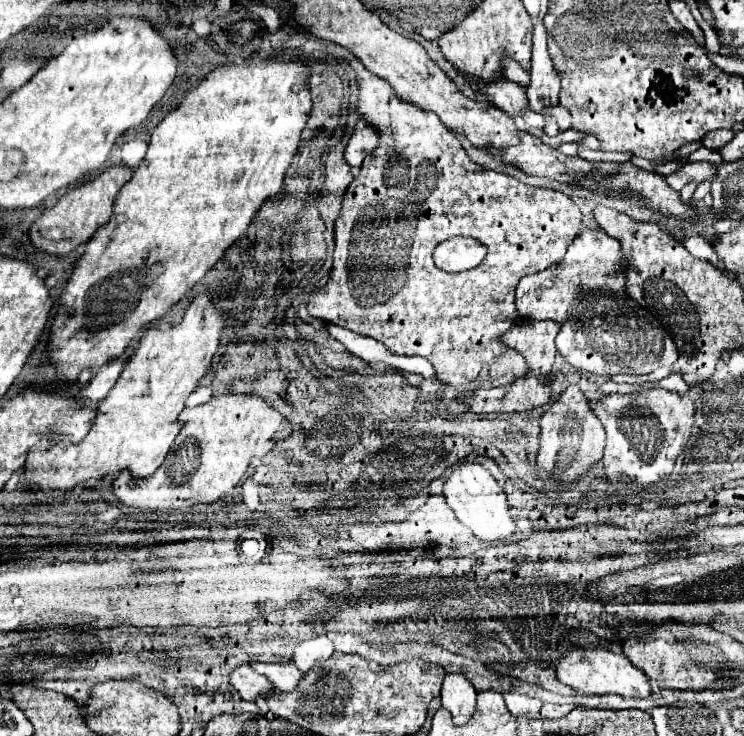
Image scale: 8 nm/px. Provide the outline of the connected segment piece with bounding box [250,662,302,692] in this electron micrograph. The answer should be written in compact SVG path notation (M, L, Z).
M250 662L250 666L252 666L256 672L264 674L264 676L274 684L274 688L276 688L276 690L282 690L282 692L294 690L296 684L298 684L298 680L302 678L302 672L300 672L296 666L292 666L292 664L286 664L286 666L284 666L284 664Z

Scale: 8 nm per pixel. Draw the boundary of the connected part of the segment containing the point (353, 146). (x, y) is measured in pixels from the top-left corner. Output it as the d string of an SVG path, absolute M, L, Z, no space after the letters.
M358 120L354 134L346 144L344 158L352 168L360 168L364 158L370 156L376 146L378 146L378 130L366 120Z

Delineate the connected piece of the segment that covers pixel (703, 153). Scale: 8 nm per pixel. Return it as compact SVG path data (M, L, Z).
M700 146L698 150L694 150L692 154L686 156L686 162L710 162L710 164L722 164L724 160L722 160L716 152L712 152L712 150Z

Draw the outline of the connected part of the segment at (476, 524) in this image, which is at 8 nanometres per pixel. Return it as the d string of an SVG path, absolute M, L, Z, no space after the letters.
M462 462L458 464L448 480L444 482L444 498L448 506L458 514L458 520L468 526L480 540L504 540L514 532L514 520L508 512L508 502L494 480L494 476L478 462Z

